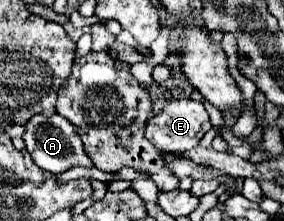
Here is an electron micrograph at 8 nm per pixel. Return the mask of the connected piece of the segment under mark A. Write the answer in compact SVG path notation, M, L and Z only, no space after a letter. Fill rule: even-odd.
M34 115L34 119L28 121L26 125L26 133L24 133L24 143L26 143L26 151L32 155L34 163L44 169L50 171L54 175L64 173L76 165L82 167L94 167L94 163L90 163L90 157L86 157L86 149L82 147L82 139L78 139L78 131L74 131L74 125L68 119L62 119L62 115Z

